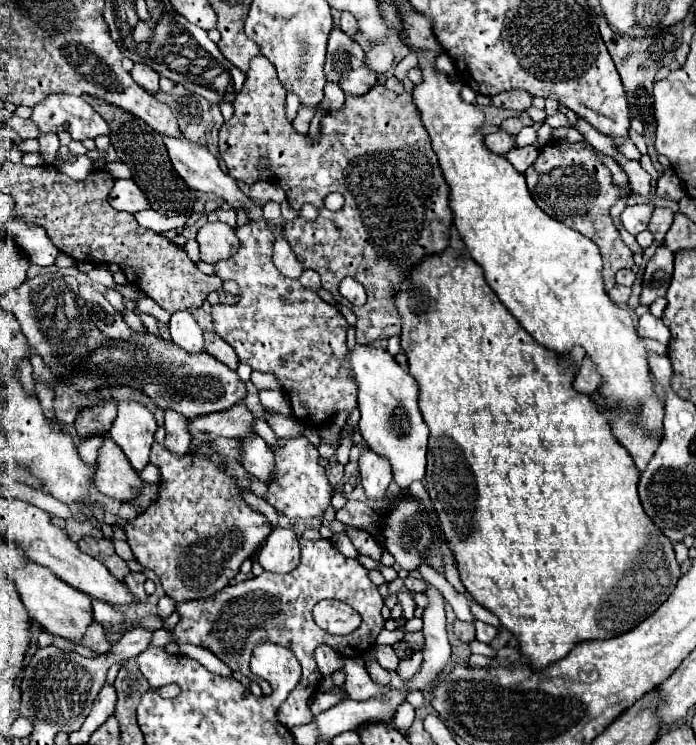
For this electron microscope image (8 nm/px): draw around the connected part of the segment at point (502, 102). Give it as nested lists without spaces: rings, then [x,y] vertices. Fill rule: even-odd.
[[[508,91],[492,97],[494,107],[504,107],[504,109],[514,109],[514,111],[526,111],[530,107],[532,97],[526,91]]]

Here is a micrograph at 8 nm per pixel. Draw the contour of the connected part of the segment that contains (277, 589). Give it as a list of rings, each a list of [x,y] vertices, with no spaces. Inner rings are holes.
[[[300,539],[302,559],[300,565],[288,575],[278,575],[264,571],[260,577],[252,577],[238,585],[228,585],[220,593],[202,601],[182,601],[176,603],[176,613],[180,615],[174,627],[174,641],[178,645],[190,643],[212,651],[220,661],[224,661],[232,671],[240,671],[248,679],[256,681],[250,671],[250,655],[256,645],[262,643],[282,643],[290,647],[302,665],[302,679],[296,689],[288,695],[288,701],[278,709],[278,721],[288,729],[296,725],[306,725],[314,719],[310,711],[310,699],[322,679],[322,673],[314,661],[314,649],[327,644],[344,657],[362,657],[368,647],[374,645],[378,633],[384,629],[384,619],[380,609],[384,605],[376,585],[368,579],[368,571],[358,559],[346,559],[328,539],[308,541]],[[320,599],[346,601],[362,615],[362,625],[356,637],[334,637],[324,633],[312,617],[312,609]]]

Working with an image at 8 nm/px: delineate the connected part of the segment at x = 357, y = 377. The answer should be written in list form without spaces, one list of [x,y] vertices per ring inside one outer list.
[[[356,345],[344,357],[350,377],[358,385],[360,433],[374,453],[390,461],[394,481],[406,491],[412,481],[424,477],[428,427],[418,409],[418,385],[414,377],[398,365],[398,361],[382,347]]]

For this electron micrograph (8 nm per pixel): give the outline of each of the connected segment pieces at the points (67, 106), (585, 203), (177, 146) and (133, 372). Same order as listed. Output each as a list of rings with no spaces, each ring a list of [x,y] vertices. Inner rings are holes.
[[[52,93],[42,103],[32,107],[30,119],[44,133],[68,131],[70,137],[76,141],[110,135],[110,127],[104,117],[100,117],[100,113],[96,113],[92,105],[88,105],[78,95]]]
[[[552,141],[544,145],[536,157],[536,161],[526,169],[524,173],[528,189],[536,205],[548,213],[550,217],[562,221],[564,225],[580,231],[588,239],[592,239],[604,261],[602,279],[606,285],[606,291],[612,289],[614,273],[620,269],[630,269],[634,265],[632,251],[624,245],[624,241],[618,235],[618,229],[614,227],[608,211],[614,205],[614,201],[622,193],[630,193],[630,187],[622,189],[612,181],[610,171],[598,161],[592,145],[588,141],[568,143],[568,141]]]
[[[164,137],[164,145],[166,145],[166,149],[168,149],[168,155],[170,155],[170,161],[172,161],[176,173],[184,179],[184,183],[186,183],[190,189],[202,191],[202,193],[214,193],[214,195],[222,197],[232,209],[244,209],[246,215],[248,215],[248,221],[266,221],[270,233],[274,235],[274,239],[280,237],[282,229],[280,229],[272,219],[266,219],[266,217],[264,217],[262,205],[254,203],[254,201],[238,187],[238,181],[232,179],[228,173],[224,173],[224,171],[218,167],[216,157],[214,157],[206,147],[202,147],[202,145],[198,145],[198,143],[192,143],[192,141],[188,141],[188,139],[182,139],[182,141],[180,141],[180,139],[170,139],[170,137]]]
[[[150,333],[134,337],[136,343],[116,341],[112,349],[96,349],[92,357],[88,357],[88,361],[80,367],[80,371],[68,377],[68,381],[72,381],[82,393],[102,387],[106,383],[130,385],[150,395],[158,403],[158,407],[174,409],[188,419],[226,411],[246,397],[246,385],[244,381],[240,381],[236,371],[228,369],[226,365],[220,365],[220,361],[216,361],[212,355],[190,355],[178,345]]]

